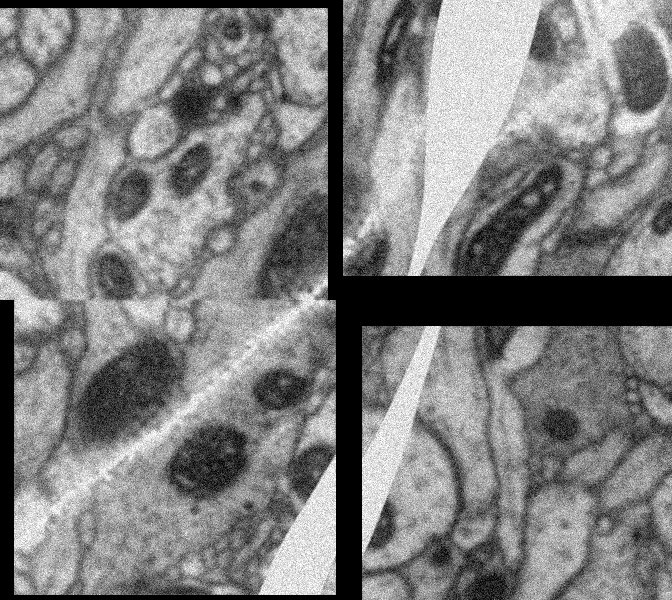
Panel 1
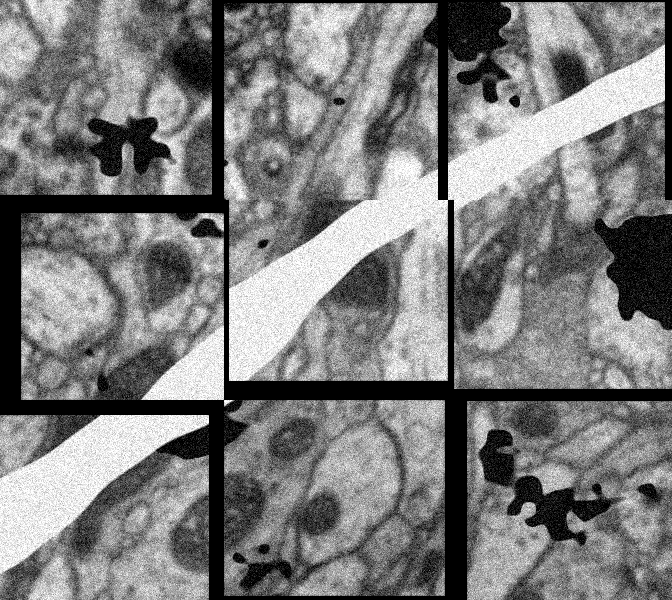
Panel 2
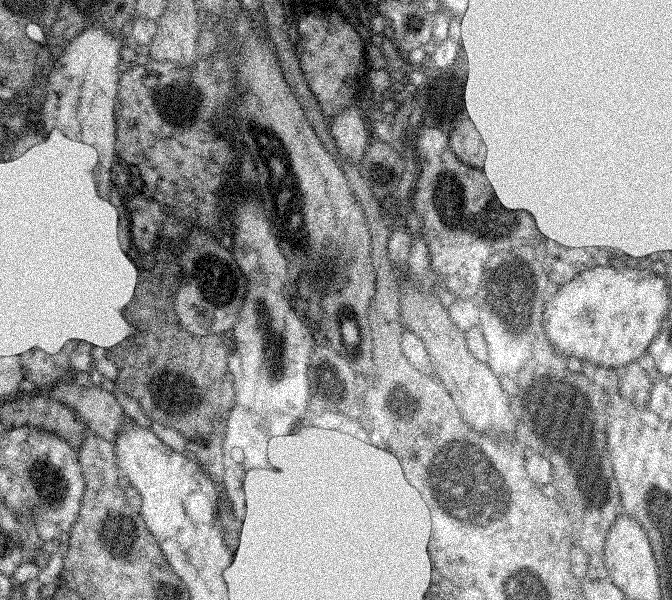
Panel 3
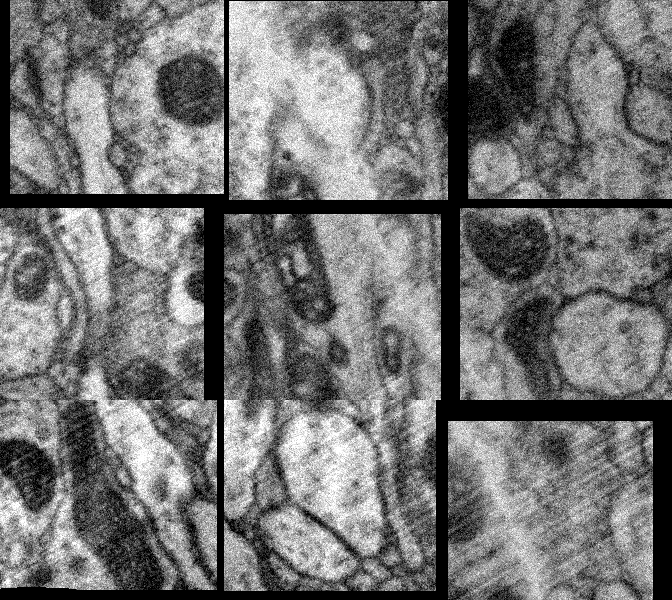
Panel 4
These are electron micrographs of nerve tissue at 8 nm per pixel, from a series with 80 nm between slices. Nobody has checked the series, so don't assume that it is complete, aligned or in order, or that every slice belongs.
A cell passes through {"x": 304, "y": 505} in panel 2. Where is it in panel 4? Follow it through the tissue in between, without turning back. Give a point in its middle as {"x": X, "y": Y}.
{"x": 328, "y": 466}

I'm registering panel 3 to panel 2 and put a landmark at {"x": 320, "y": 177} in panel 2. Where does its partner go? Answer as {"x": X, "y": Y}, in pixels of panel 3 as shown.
{"x": 332, "y": 187}

